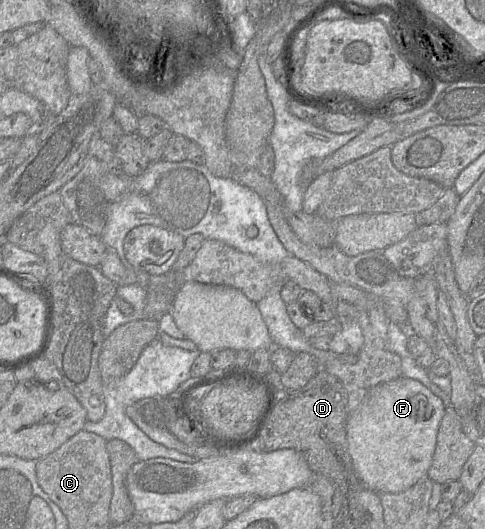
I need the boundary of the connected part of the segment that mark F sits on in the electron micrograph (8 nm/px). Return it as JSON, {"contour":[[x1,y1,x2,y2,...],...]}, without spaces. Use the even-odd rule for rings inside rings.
{"contour":[[400,377,371,388,346,424,348,451,362,484,376,493,399,493,428,476,446,408,443,399,412,378]]}

